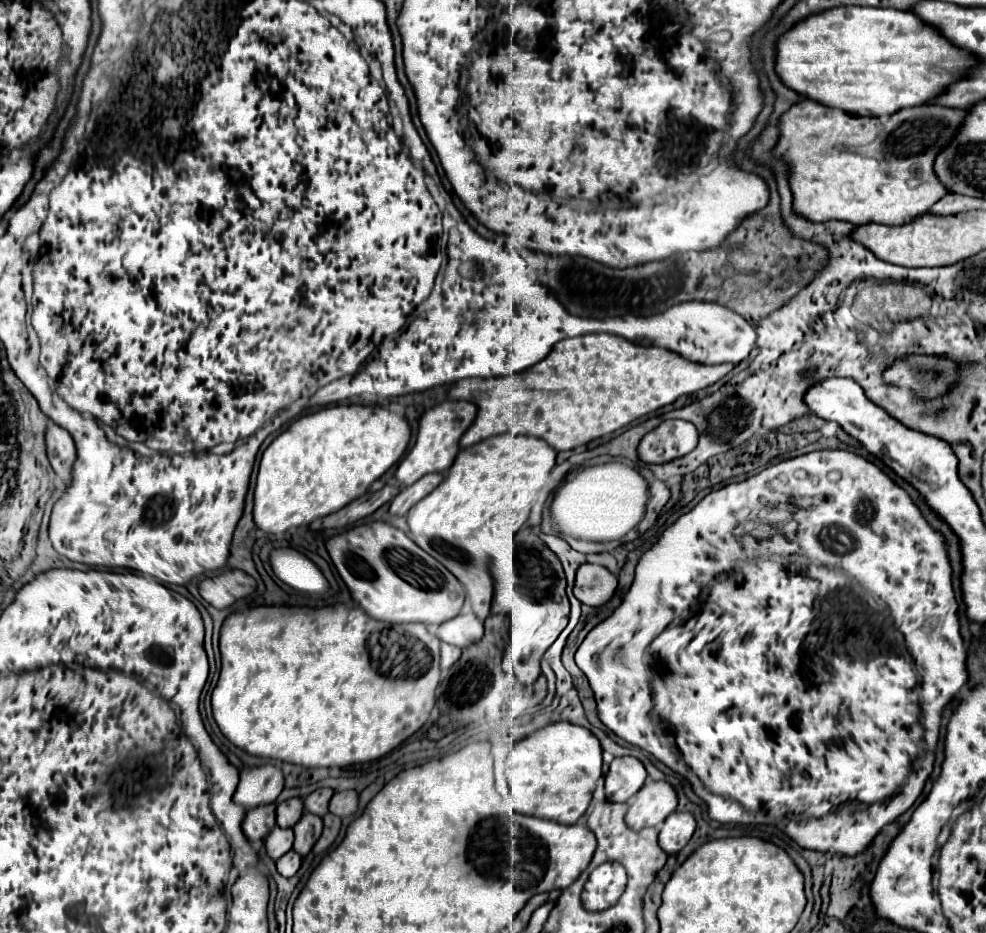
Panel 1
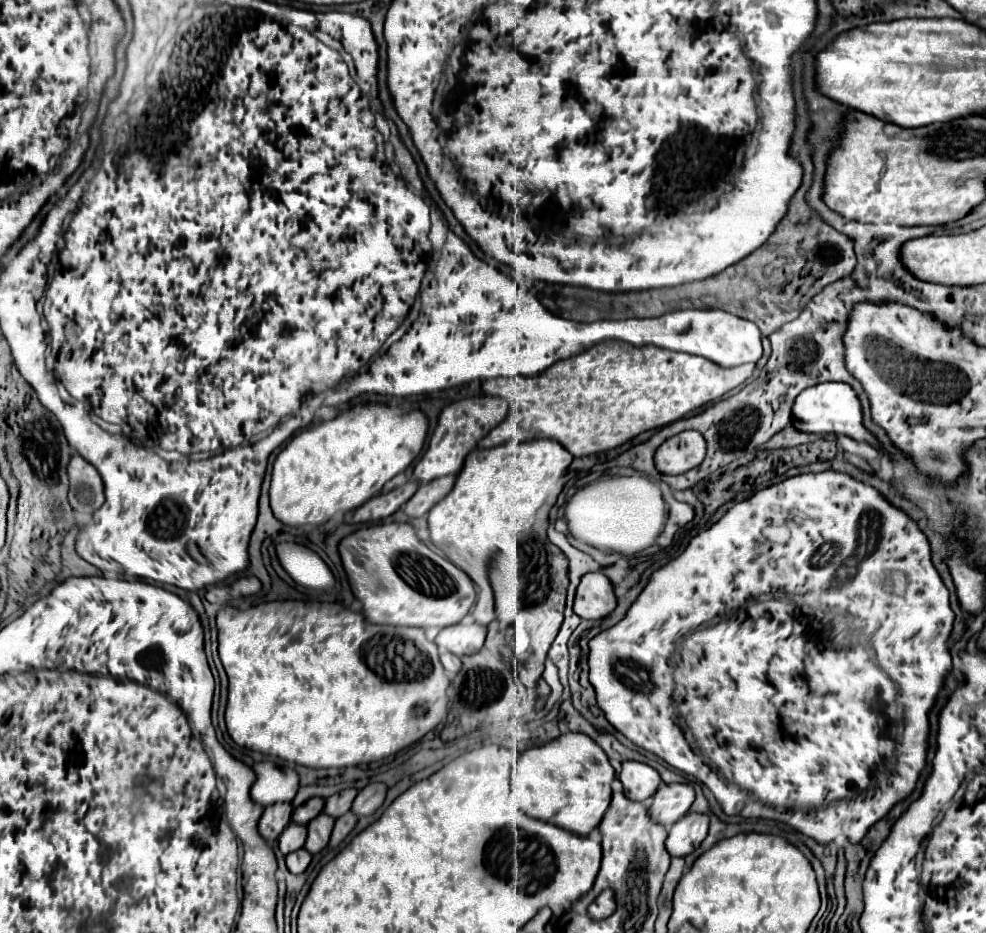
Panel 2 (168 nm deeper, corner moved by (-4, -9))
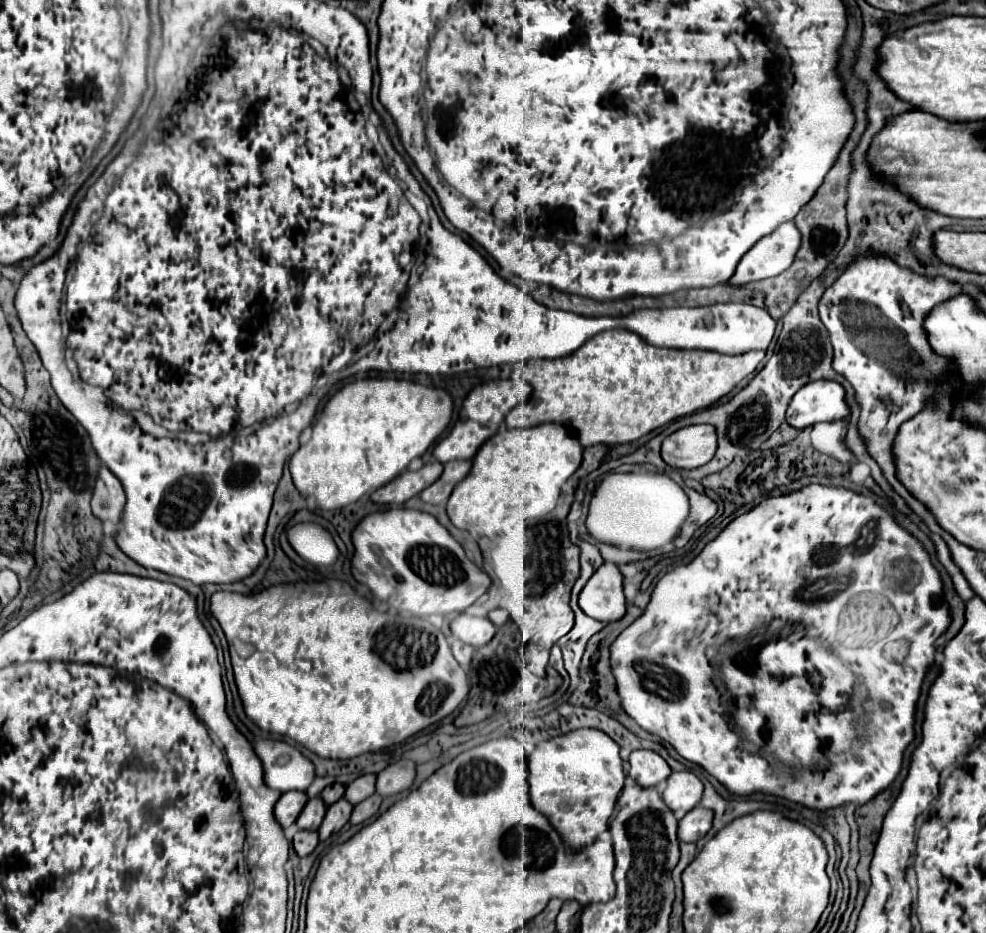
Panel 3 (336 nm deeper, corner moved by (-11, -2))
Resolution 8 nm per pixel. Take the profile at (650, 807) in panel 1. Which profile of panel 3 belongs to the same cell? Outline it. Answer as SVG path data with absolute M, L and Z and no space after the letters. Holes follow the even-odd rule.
M691 770L671 772L671 776L667 778L663 800L675 812L677 818L695 808L701 802L701 796L703 796L703 784Z

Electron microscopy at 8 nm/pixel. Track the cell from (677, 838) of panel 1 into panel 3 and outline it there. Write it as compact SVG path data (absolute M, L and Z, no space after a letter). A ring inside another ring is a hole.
M695 806L679 820L679 832L677 832L679 840L681 842L697 842L711 830L711 820L713 820L713 810Z

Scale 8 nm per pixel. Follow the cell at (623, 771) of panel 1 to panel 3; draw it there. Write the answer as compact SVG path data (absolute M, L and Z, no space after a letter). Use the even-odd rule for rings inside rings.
M633 750L629 756L629 776L639 784L639 786L657 786L663 782L669 774L671 768L669 764L653 750Z

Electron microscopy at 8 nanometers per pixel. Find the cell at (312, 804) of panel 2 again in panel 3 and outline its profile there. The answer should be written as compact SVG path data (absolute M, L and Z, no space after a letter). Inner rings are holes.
M335 782L335 784L327 786L327 788L321 792L321 798L327 802L327 806L331 806L331 804L335 804L337 800L341 800L343 794L345 794L345 784Z

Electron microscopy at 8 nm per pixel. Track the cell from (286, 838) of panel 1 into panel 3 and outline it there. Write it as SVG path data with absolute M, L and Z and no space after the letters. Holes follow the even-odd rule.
M315 796L307 802L307 806L303 808L303 812L297 818L297 828L301 830L317 830L325 818L327 806L321 800L321 796Z

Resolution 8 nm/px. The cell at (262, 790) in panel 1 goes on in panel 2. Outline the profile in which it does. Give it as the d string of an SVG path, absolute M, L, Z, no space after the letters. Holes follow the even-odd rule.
M262 761L254 765L256 781L250 789L250 797L254 803L266 807L282 801L292 801L298 791L298 775L294 769L284 773L272 761Z

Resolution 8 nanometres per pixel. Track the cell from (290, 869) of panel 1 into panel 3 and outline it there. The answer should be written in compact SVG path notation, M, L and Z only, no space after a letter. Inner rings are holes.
M299 830L295 836L293 836L293 848L299 856L307 856L315 850L319 838L317 838L317 832L315 830Z

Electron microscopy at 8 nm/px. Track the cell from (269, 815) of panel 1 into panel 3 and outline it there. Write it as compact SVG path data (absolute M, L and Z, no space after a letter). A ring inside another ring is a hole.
M285 792L275 804L277 822L283 828L289 828L297 820L297 816L301 814L305 802L307 802L307 794L305 792Z

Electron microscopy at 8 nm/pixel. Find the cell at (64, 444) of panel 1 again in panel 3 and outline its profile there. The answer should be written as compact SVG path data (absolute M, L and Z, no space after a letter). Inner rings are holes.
M105 466L101 468L101 474L97 478L91 506L93 506L93 514L99 520L109 520L115 526L119 524L125 506L125 492L121 482Z

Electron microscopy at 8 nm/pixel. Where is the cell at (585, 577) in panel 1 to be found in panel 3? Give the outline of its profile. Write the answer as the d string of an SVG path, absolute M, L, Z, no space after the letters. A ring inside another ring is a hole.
M605 562L585 584L579 594L581 610L607 624L625 616L625 596L623 596L623 574L617 564Z

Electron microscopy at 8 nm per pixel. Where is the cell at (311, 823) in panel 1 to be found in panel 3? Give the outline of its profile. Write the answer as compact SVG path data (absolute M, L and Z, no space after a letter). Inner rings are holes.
M341 798L335 804L331 804L327 808L327 814L325 814L325 820L323 820L321 828L317 830L319 832L319 838L321 840L327 840L333 832L339 832L349 822L351 812L353 812L353 804L349 804L345 798Z

